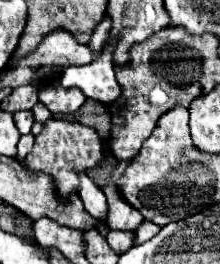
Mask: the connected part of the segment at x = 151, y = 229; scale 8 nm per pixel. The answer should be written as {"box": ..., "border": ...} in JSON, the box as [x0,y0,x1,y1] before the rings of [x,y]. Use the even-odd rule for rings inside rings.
{"box":[136,222,160,244],"border":[[[142,222],[140,228],[136,230],[136,244],[146,242],[148,238],[156,236],[158,232],[160,232],[160,226],[158,226],[158,224],[154,224],[154,222]]]}

